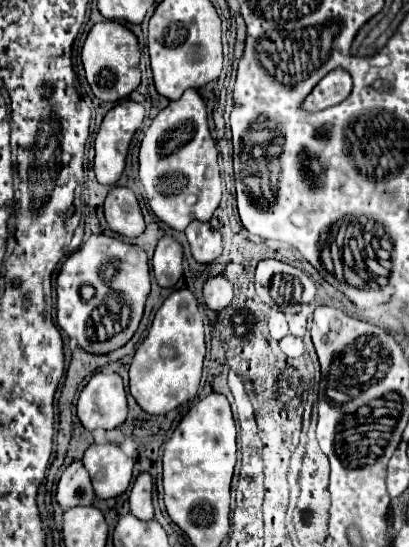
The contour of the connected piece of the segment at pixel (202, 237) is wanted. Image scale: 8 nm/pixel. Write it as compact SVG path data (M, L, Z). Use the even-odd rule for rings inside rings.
M192 221L186 227L186 237L192 249L192 257L202 263L202 265L210 265L214 263L220 253L222 253L222 235L210 225L210 223L202 223L202 221Z

